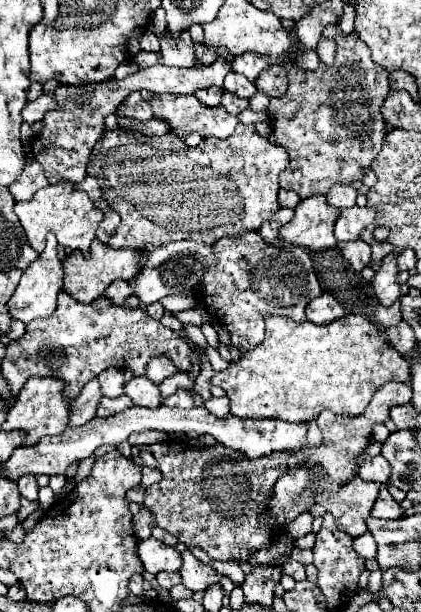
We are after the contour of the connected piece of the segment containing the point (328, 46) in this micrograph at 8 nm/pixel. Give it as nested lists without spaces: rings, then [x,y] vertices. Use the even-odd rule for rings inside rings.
[[[319,40],[317,54],[319,54],[323,64],[333,64],[333,52],[335,52],[333,48],[335,48],[335,44],[331,40]]]

